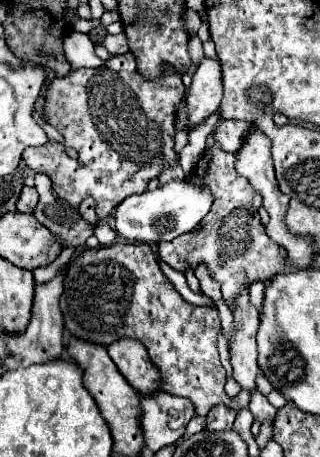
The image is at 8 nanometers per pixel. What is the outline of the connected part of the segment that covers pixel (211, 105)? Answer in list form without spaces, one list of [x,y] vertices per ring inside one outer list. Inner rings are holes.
[[[204,57],[192,75],[192,85],[186,91],[188,119],[192,125],[202,123],[218,111],[222,101],[222,67],[216,59]]]

